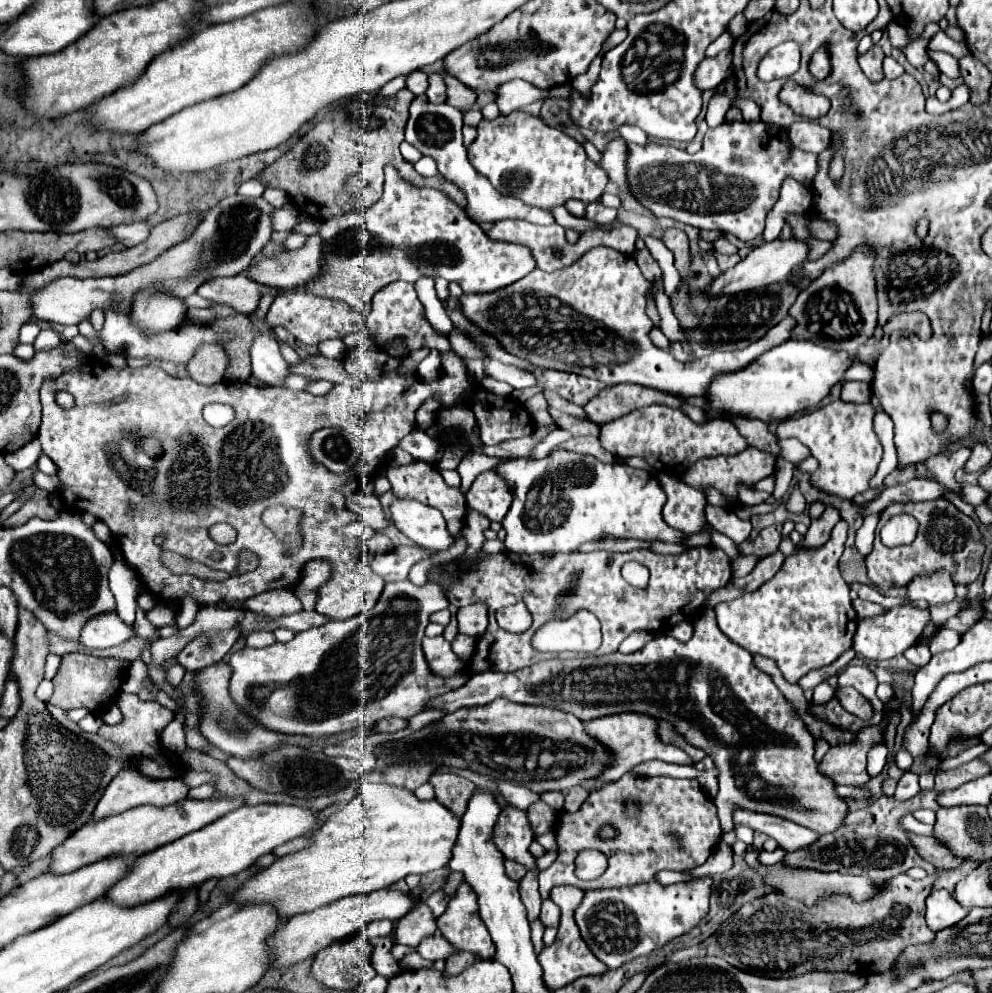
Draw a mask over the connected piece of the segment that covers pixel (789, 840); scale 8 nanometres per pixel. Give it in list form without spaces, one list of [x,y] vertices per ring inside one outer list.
[[[735,809],[733,823],[751,827],[753,831],[773,837],[785,851],[797,851],[801,847],[807,847],[809,843],[813,843],[813,839],[819,837],[815,831],[809,831],[807,827],[801,827],[777,815],[765,815],[765,813],[755,813],[747,809]]]

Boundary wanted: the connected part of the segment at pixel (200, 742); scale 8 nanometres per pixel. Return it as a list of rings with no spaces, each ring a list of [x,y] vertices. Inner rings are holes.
[[[184,726],[186,743],[189,748],[199,750],[205,754],[208,753],[210,744],[209,742],[200,734],[194,732],[190,727]]]

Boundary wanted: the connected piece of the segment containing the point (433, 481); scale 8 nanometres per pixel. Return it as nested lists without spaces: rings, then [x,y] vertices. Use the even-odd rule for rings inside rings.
[[[413,461],[409,465],[403,467],[389,467],[387,469],[387,479],[391,481],[393,493],[400,497],[413,498],[421,503],[429,505],[430,507],[437,508],[443,513],[449,531],[453,531],[453,535],[457,535],[463,529],[463,521],[465,521],[465,497],[461,493],[461,489],[449,487],[443,477],[439,475],[439,471],[431,465],[431,463],[421,463],[421,461]],[[403,491],[403,493],[401,493]],[[409,491],[409,493],[407,493]]]

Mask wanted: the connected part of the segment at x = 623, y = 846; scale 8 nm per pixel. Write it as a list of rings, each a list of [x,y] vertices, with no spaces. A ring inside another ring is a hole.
[[[633,773],[623,775],[619,781],[605,785],[587,797],[577,813],[559,813],[557,841],[559,857],[549,869],[541,871],[539,893],[549,897],[549,891],[557,885],[573,885],[579,889],[605,889],[639,885],[653,881],[659,871],[691,871],[707,861],[713,847],[719,843],[721,827],[717,819],[717,807],[711,797],[705,797],[701,785],[691,779],[673,777],[635,777]],[[635,799],[637,815],[625,815],[625,801]],[[603,825],[613,825],[619,837],[613,841],[603,841],[599,829]],[[671,833],[677,833],[681,841],[673,841]],[[581,849],[599,849],[609,859],[609,869],[595,881],[581,881],[575,875],[575,857]]]

